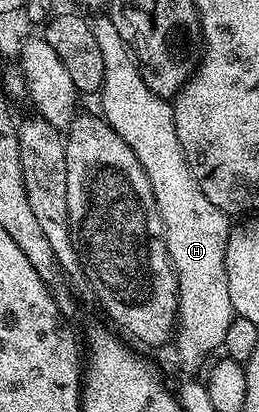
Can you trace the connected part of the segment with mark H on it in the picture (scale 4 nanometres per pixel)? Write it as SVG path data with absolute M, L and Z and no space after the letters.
M99 16L103 18L94 19L91 22L93 28L93 36L97 36L97 45L101 48L101 57L105 64L105 80L101 91L101 99L103 98L102 117L106 118L107 123L113 128L113 132L117 132L117 136L121 136L121 140L125 140L125 144L129 144L129 148L133 148L133 156L137 156L137 160L141 160L141 168L145 168L145 176L149 176L149 188L153 188L153 200L157 200L157 212L163 217L163 235L167 241L167 251L169 252L169 260L175 269L177 276L177 284L179 285L179 312L177 315L177 329L173 334L173 347L175 346L175 354L179 357L179 366L184 370L184 375L191 376L196 372L202 371L205 363L212 357L210 356L214 350L218 351L225 340L225 332L229 328L231 321L236 318L236 312L233 304L229 300L229 280L225 276L225 248L227 247L227 238L231 234L232 223L229 221L228 215L222 210L218 210L209 200L209 196L205 196L205 192L201 192L201 188L197 184L197 180L193 176L193 172L189 168L189 164L185 160L185 152L181 140L177 140L177 128L175 127L175 108L168 99L157 96L149 88L149 84L145 84L145 80L139 71L139 64L135 61L135 56L131 49L127 47L127 42L121 40L121 32L117 32L117 28L111 23L110 17Z

